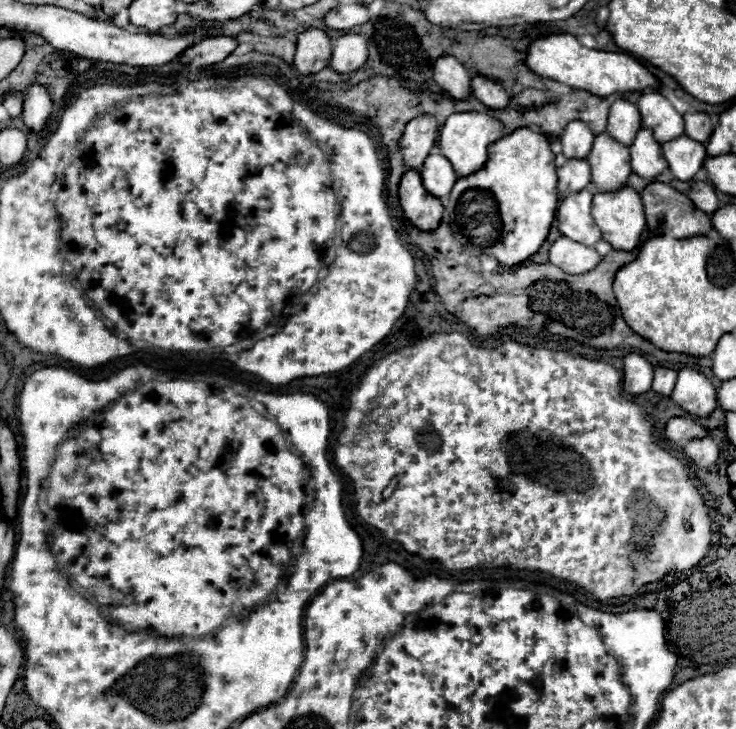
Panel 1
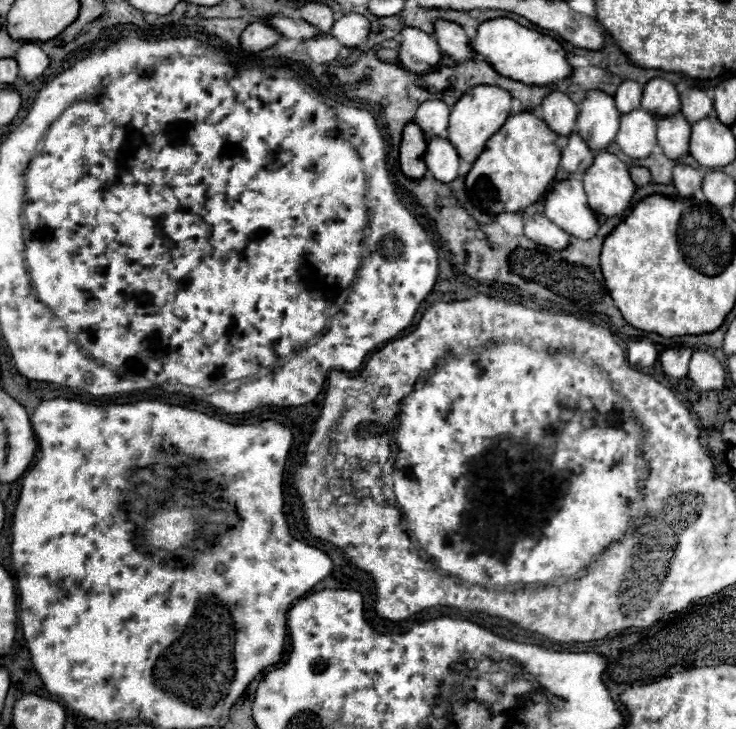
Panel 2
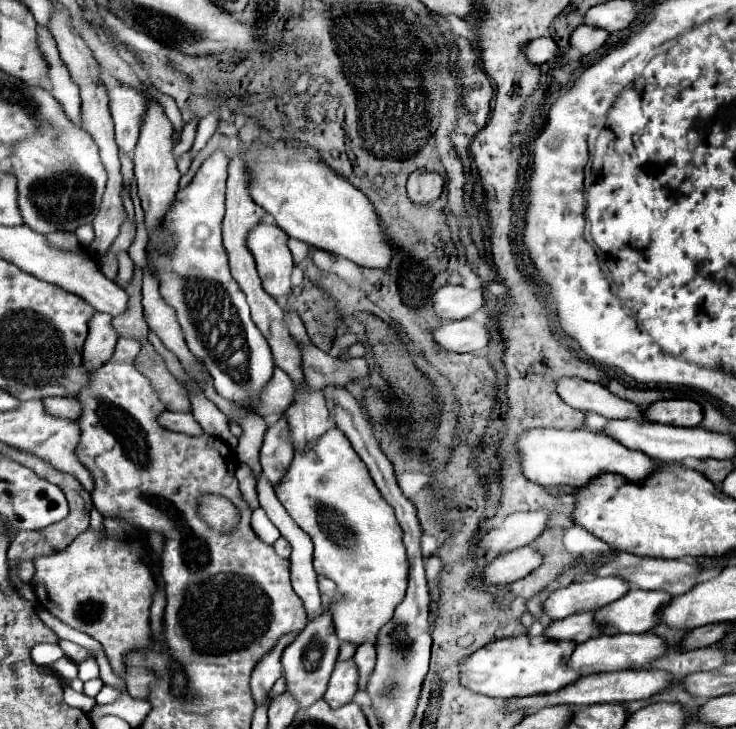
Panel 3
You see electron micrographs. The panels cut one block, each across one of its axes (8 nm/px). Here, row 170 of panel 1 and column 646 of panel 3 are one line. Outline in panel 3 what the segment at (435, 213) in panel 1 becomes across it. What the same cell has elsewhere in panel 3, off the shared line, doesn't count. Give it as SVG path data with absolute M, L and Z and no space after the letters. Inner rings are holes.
M658 400L644 410L646 420L694 428L702 422L702 408L692 400Z

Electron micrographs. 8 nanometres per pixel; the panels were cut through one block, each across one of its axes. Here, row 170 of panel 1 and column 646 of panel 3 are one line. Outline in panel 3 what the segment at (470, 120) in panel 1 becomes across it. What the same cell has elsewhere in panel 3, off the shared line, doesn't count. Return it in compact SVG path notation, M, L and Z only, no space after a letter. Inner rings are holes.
M532 428L526 430L516 440L516 450L522 464L522 474L536 484L542 486L582 486L588 480L614 472L622 474L628 480L644 480L652 474L660 462L652 460L646 454L636 450L628 450L622 444L614 442L604 434L594 434L590 430L556 430L556 428Z

